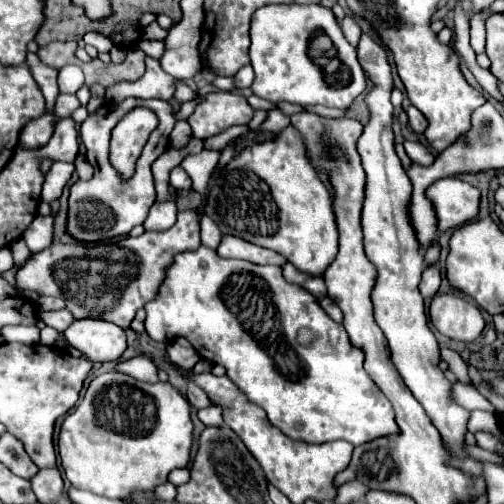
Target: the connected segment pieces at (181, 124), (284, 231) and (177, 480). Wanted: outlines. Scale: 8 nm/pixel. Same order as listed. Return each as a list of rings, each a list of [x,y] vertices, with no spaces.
[[[178,121],[170,135],[172,147],[175,149],[185,147],[192,137],[192,131],[186,121]]]
[[[287,126],[275,140],[245,148],[219,174],[205,214],[223,234],[243,238],[285,256],[299,272],[323,276],[339,250],[337,222],[325,184],[305,158],[303,136]]]
[[[188,467],[172,470],[168,475],[168,481],[174,484],[175,486],[184,484],[189,479],[190,479],[190,470]]]

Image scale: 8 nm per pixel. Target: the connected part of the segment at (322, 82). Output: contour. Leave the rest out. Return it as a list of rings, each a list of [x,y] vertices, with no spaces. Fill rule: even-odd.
[[[269,4],[259,8],[251,20],[249,56],[255,70],[251,92],[275,104],[291,102],[301,106],[323,104],[349,108],[367,86],[355,48],[345,40],[333,12],[319,4]]]

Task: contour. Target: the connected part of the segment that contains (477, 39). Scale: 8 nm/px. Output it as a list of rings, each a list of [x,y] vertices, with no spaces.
[[[475,14],[471,20],[471,46],[477,54],[485,52],[485,20],[483,20],[483,14]]]

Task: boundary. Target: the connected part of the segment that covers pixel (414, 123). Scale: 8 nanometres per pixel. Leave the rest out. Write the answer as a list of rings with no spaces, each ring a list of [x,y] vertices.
[[[409,106],[407,108],[407,114],[409,114],[409,126],[413,128],[413,132],[423,134],[425,128],[427,128],[427,118],[415,106]]]

